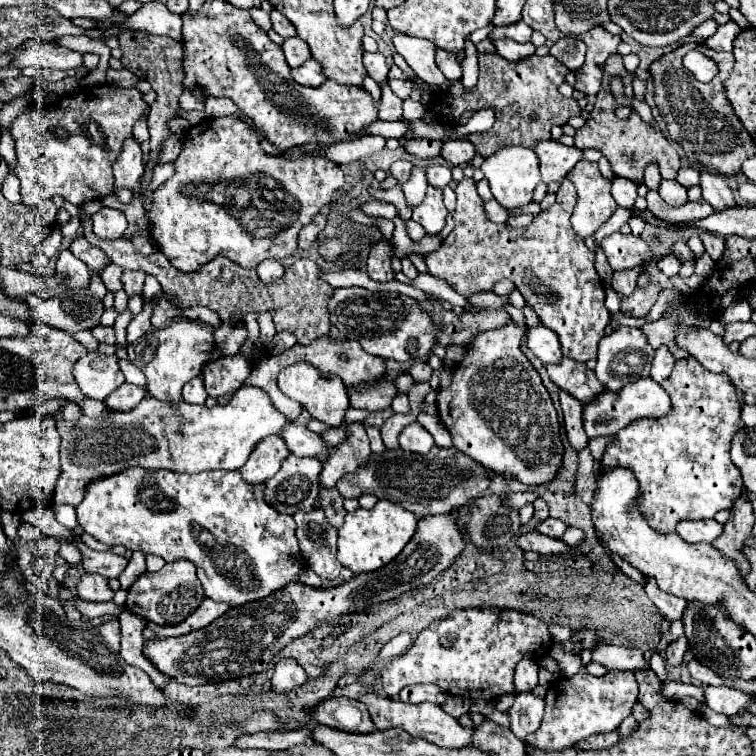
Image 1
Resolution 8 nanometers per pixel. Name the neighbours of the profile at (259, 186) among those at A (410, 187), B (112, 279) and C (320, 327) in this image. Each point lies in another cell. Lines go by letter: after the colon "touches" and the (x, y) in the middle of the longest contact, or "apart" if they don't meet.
A: apart
B: apart
C: touches (202, 265)

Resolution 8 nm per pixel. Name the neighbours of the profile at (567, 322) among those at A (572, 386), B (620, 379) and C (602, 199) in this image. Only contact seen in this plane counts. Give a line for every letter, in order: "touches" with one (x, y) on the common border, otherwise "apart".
A: touches (573, 359)
B: touches (598, 346)
C: touches (574, 208)

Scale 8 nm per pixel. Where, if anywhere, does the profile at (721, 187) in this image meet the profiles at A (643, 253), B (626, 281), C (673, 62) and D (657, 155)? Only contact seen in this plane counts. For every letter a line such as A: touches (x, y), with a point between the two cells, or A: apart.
A: apart
B: apart
C: touches (707, 169)
D: apart

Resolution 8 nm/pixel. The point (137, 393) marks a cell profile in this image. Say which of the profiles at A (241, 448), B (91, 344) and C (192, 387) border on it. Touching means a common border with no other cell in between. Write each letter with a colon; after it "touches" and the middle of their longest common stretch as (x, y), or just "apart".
A: touches (127, 409)
B: apart
C: apart

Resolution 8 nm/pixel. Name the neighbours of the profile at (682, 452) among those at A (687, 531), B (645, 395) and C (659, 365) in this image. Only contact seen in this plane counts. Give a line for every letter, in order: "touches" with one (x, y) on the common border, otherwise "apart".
A: touches (691, 519)
B: touches (651, 417)
C: touches (670, 372)

